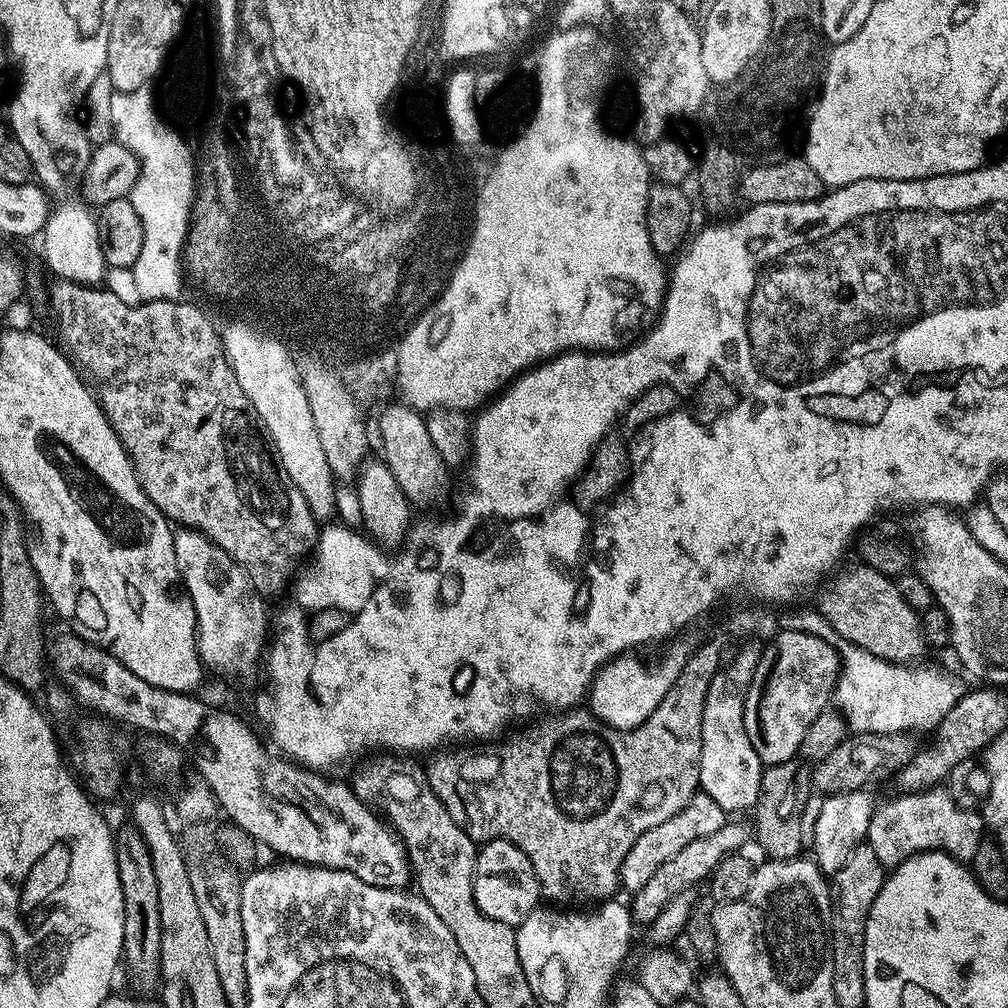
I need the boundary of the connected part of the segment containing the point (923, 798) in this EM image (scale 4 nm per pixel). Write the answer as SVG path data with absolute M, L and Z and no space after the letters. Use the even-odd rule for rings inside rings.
M937 786L927 792L897 795L897 800L892 800L889 804L884 804L875 809L872 814L872 821L868 827L866 837L867 847L874 850L880 865L886 870L891 870L906 862L911 856L916 856L919 852L944 852L948 856L961 862L970 862L982 842L986 829L981 813L976 810L959 808L952 800L952 793L943 787Z

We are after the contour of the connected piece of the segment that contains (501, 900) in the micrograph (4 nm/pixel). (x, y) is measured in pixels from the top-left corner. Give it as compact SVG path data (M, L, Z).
M489 840L477 851L474 896L486 918L513 926L519 926L542 900L540 883L530 858L509 840Z

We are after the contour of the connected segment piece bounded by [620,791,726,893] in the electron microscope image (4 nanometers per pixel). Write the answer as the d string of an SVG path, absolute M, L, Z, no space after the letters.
M697 791L696 795L690 798L688 805L678 810L678 814L674 814L674 818L666 818L666 822L658 822L658 826L646 830L646 834L642 834L642 838L638 838L638 842L630 848L630 854L626 856L624 865L620 868L623 887L628 887L629 893L637 892L642 886L646 886L650 874L654 874L654 870L658 870L662 862L674 858L674 854L678 854L678 850L685 846L690 846L690 842L714 834L714 830L721 828L725 822L724 808L714 798Z

